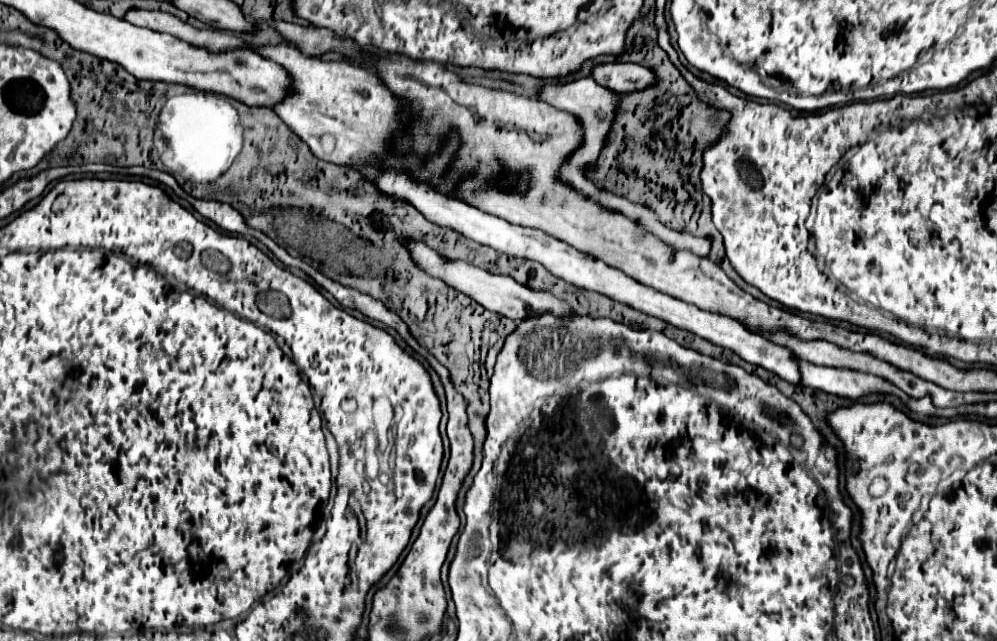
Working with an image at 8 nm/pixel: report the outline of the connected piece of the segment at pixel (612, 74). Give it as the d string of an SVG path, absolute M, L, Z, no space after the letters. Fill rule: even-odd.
M622 62L592 66L592 78L600 86L608 90L612 88L612 92L618 92L618 94L640 90L656 82L654 74L648 68L640 64L622 64Z

